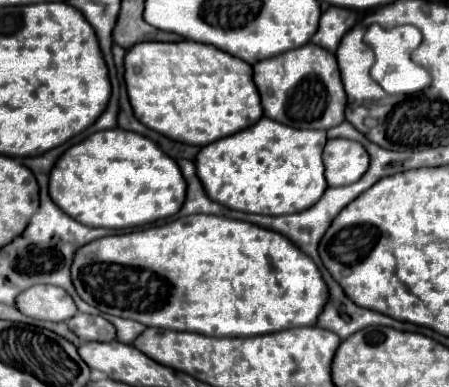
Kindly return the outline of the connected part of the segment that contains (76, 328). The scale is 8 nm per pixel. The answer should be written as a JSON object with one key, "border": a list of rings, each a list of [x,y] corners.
{"border":[[[76,313],[68,321],[68,327],[82,341],[110,341],[110,339],[116,339],[116,327],[108,319],[104,319],[100,315]]]}

